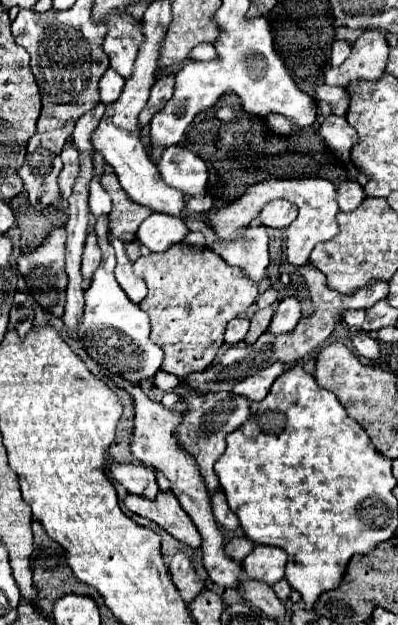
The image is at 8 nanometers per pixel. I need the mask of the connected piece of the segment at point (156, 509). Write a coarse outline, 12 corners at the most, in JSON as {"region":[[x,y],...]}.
{"region":[[171,490],[155,500],[127,494],[127,510],[179,542],[201,546],[199,530]]}

